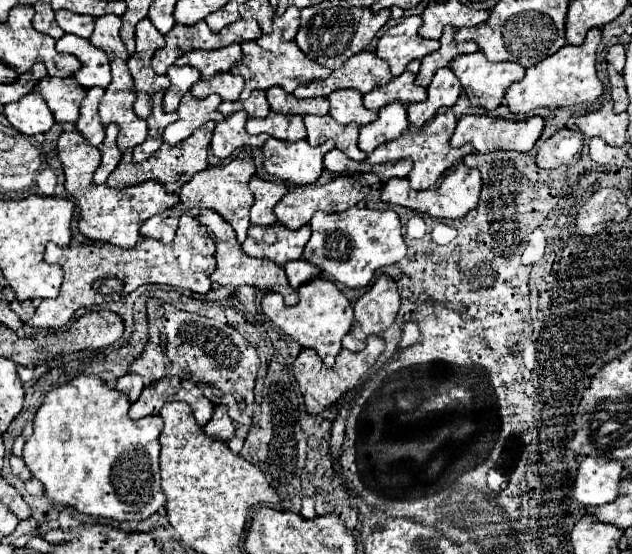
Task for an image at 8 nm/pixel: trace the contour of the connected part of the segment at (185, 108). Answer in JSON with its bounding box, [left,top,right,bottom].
[164,93,224,145]

